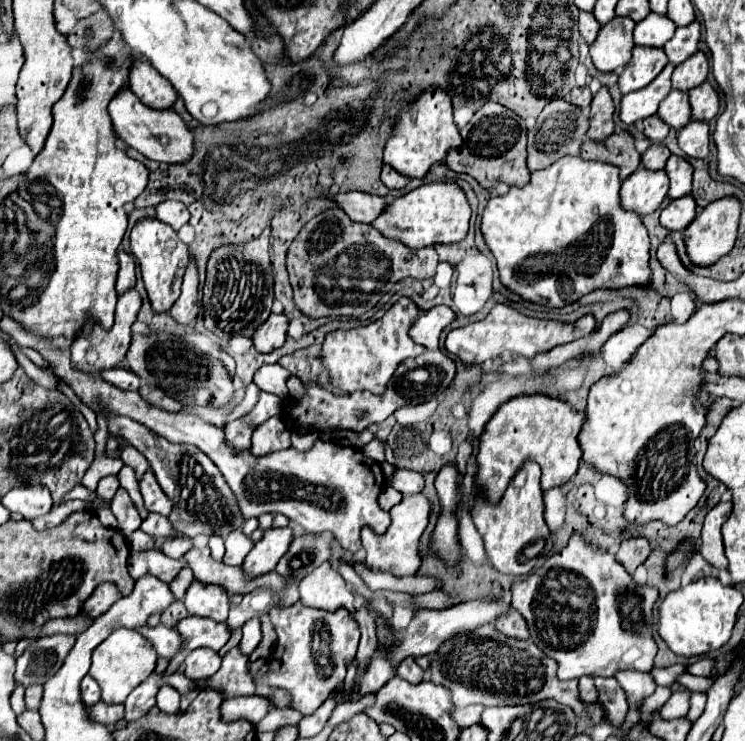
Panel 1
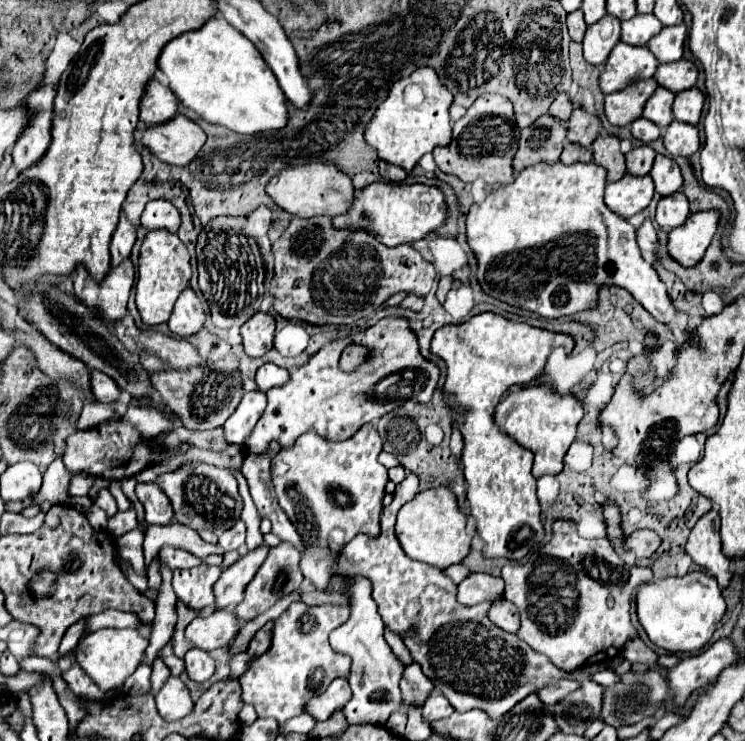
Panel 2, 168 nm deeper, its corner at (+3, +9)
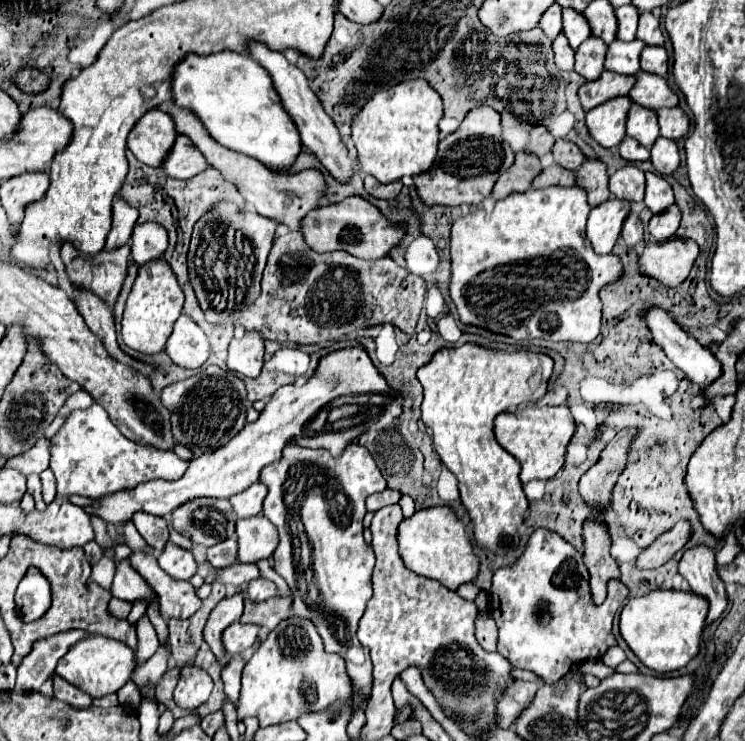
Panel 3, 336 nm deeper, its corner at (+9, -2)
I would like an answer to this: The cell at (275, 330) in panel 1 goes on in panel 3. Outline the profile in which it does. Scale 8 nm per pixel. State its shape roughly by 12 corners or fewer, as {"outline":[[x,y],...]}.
{"outline":[[256,331],[234,337],[228,369],[258,377],[264,339]]}

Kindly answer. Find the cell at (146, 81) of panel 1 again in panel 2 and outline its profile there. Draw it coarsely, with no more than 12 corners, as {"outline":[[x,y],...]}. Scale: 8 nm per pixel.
{"outline":[[152,80],[140,102],[140,120],[156,126],[172,120],[178,98]]}

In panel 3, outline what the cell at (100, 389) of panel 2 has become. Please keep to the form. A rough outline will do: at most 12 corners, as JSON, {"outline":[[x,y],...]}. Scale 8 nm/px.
{"outline":[[84,389],[66,401],[60,409],[58,421],[66,419],[76,409],[88,409],[94,399]]}

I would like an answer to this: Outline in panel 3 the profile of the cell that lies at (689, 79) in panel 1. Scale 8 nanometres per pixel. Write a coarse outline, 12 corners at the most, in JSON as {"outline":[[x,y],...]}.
{"outline":[[636,73],[634,103],[648,109],[676,107],[668,79]]}

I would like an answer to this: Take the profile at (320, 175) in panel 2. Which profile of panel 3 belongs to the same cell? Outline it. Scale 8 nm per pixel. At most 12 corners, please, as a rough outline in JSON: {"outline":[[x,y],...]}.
{"outline":[[170,105],[190,137],[260,215],[300,231],[320,207],[318,169],[272,171],[216,143],[186,109]]}

